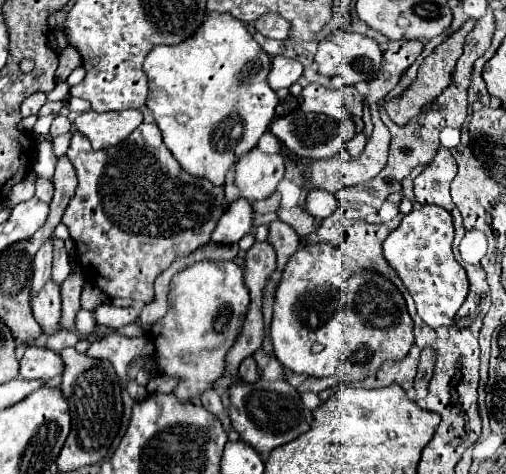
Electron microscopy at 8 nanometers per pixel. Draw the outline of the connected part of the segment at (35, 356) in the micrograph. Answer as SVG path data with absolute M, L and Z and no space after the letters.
M30 347L24 353L24 357L20 359L20 377L26 379L26 381L36 379L36 381L42 381L42 383L52 383L52 381L62 377L62 359L60 359L58 353L48 351L44 347Z

